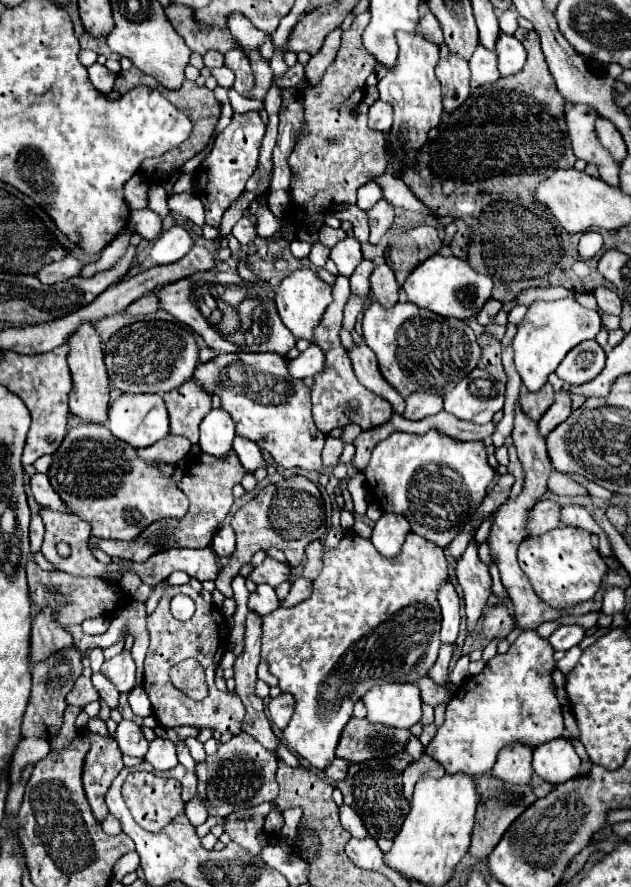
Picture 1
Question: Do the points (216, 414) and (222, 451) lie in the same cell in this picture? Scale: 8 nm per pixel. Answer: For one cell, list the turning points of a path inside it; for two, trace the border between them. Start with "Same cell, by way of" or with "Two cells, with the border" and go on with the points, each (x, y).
Same cell, by way of (219, 433)

